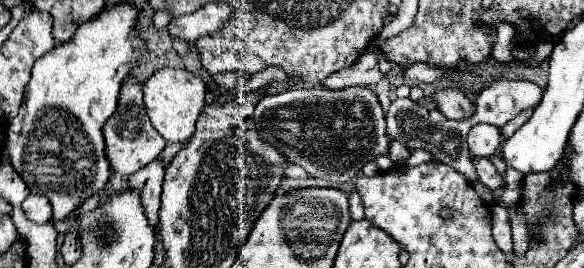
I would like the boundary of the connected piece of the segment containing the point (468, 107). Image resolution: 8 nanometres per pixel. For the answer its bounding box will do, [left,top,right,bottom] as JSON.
[431,88,473,120]

